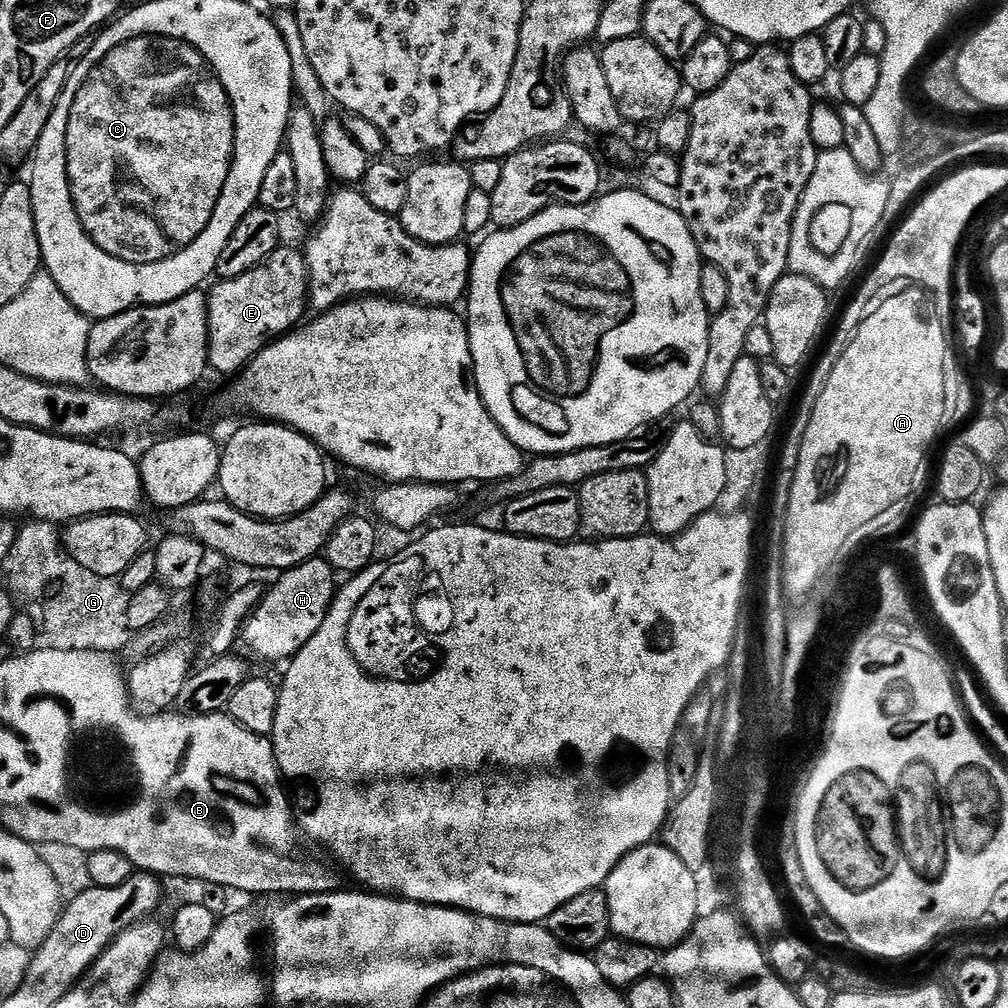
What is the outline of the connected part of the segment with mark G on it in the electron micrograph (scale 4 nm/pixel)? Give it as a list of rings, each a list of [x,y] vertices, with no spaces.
[[[33,519],[25,528],[21,527],[10,554],[2,561],[2,568],[12,575],[13,589],[36,592],[48,588],[44,592],[44,620],[42,616],[42,636],[48,639],[47,647],[112,654],[115,648],[133,639],[134,631],[127,624],[129,593],[119,579],[94,574],[67,555],[58,543],[57,525]]]

